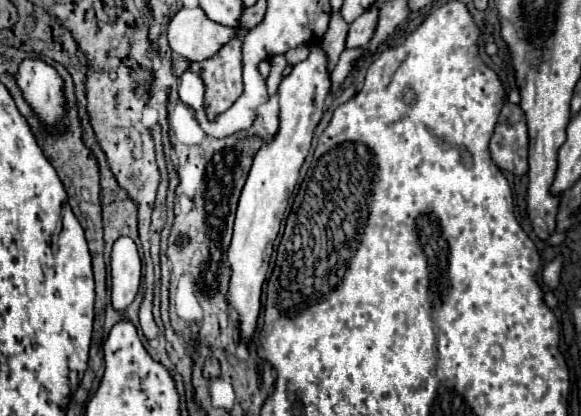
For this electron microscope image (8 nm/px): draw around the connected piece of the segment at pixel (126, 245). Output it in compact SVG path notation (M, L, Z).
M119 237L111 253L111 301L123 313L135 299L141 283L141 257L131 237Z

